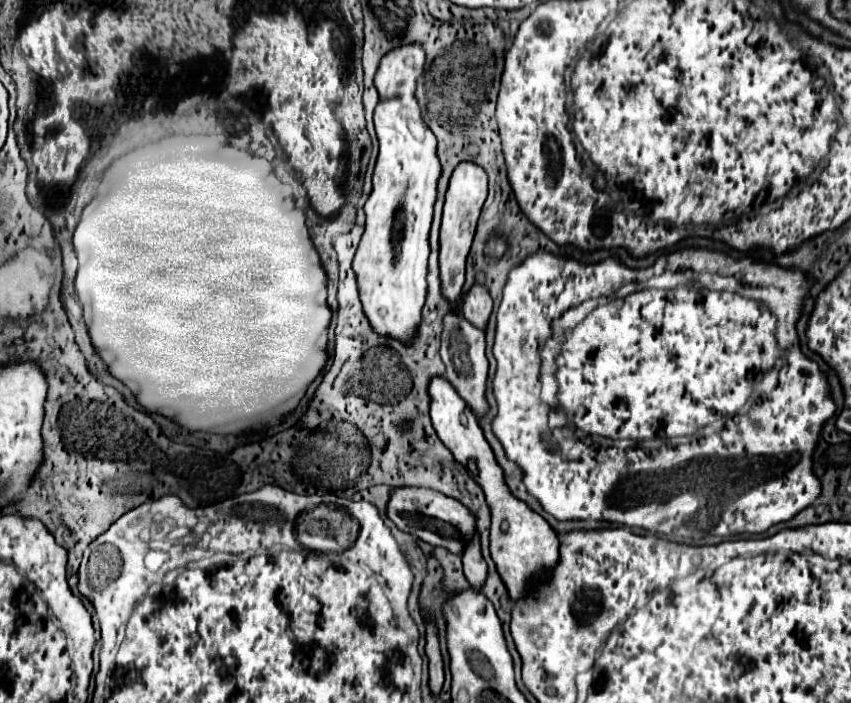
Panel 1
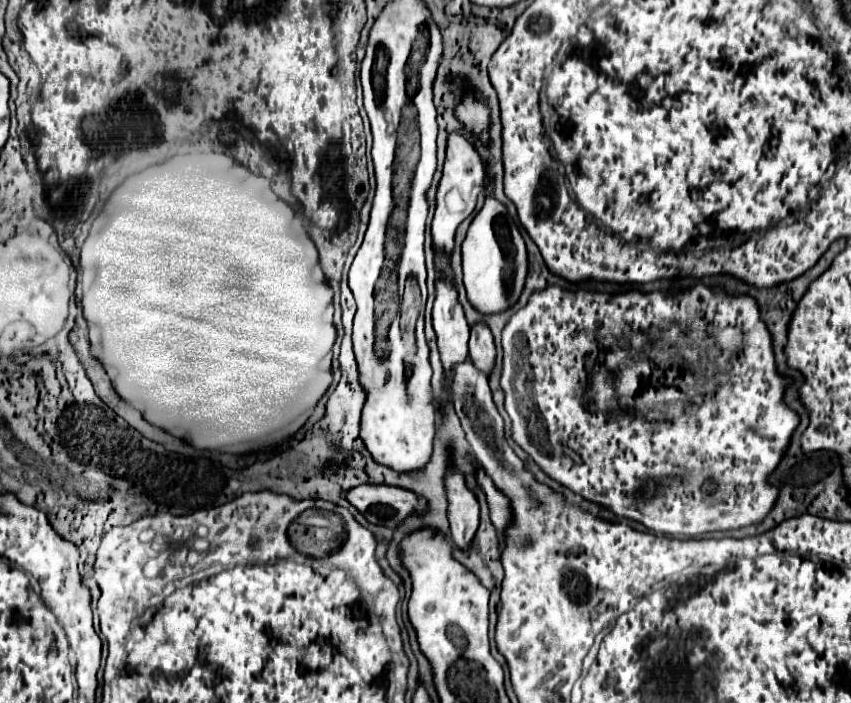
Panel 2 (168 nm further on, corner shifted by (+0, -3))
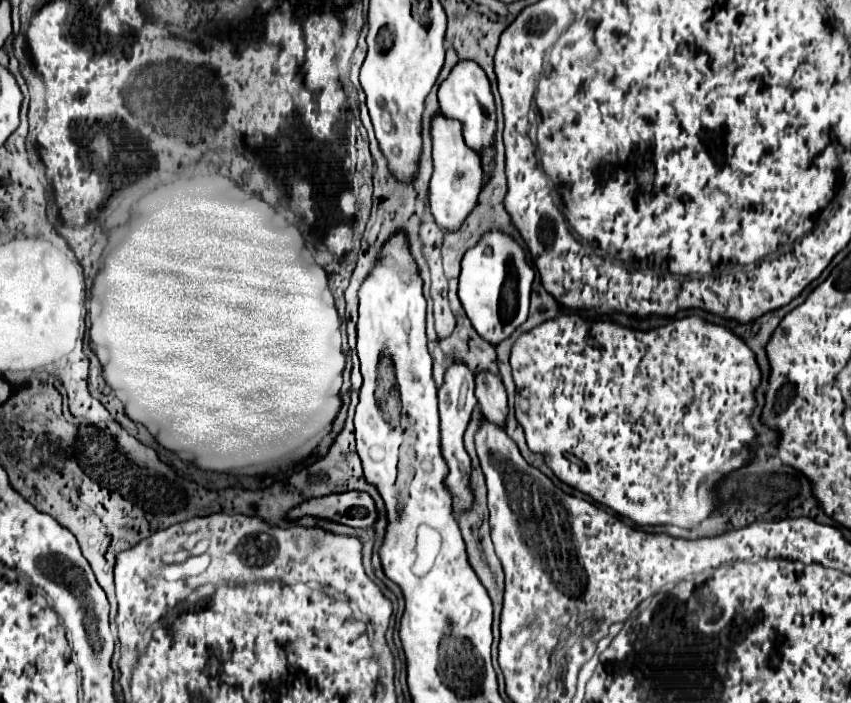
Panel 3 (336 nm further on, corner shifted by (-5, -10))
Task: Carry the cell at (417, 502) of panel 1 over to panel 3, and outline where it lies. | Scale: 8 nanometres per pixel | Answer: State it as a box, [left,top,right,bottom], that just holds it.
[289,491,377,527]

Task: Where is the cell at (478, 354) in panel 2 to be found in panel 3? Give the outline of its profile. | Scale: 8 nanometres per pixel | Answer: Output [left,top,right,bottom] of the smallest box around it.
[475,371,507,425]

